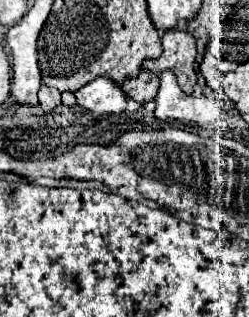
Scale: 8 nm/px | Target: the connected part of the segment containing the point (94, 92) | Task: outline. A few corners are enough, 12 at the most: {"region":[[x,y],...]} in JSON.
{"region":[[98,77],[76,91],[94,119],[126,111],[122,89]]}

